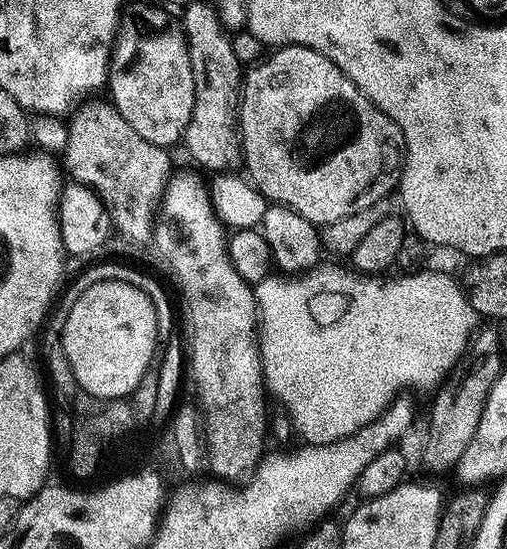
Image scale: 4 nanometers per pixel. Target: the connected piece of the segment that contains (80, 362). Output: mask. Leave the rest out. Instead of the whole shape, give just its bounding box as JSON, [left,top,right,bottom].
[61,281,157,399]

